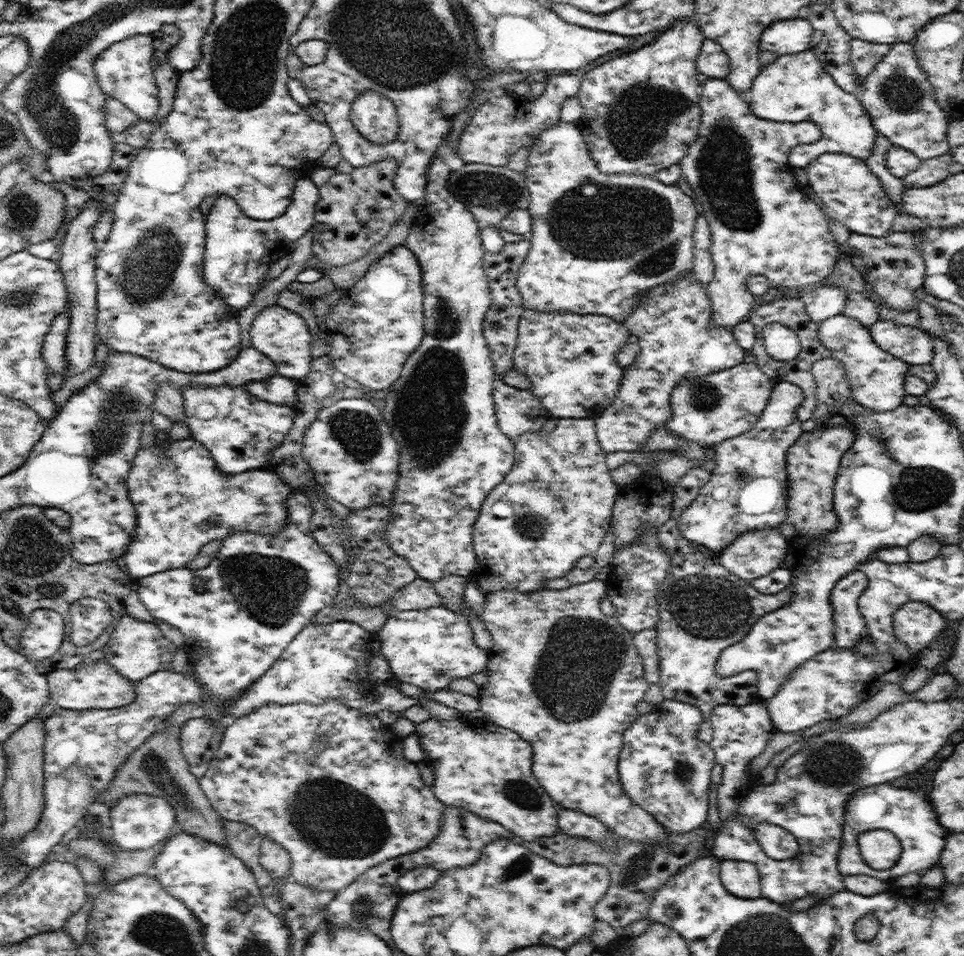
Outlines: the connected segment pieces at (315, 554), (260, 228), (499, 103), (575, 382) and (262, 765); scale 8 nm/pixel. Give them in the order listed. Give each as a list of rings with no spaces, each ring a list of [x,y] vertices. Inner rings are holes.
[[[294,490],[286,499],[286,506],[289,510],[287,524],[277,534],[270,534],[270,536],[262,536],[256,532],[249,530],[242,530],[242,534],[233,532],[230,536],[224,538],[221,548],[214,559],[206,568],[192,570],[190,568],[182,567],[177,569],[170,569],[161,573],[156,573],[144,578],[138,579],[139,597],[142,604],[150,611],[150,614],[155,619],[163,620],[172,626],[177,626],[184,635],[184,648],[189,654],[189,663],[191,664],[194,674],[197,676],[197,681],[201,687],[205,688],[205,697],[201,698],[201,704],[195,709],[198,716],[208,717],[213,721],[223,719],[227,714],[225,706],[230,701],[233,701],[240,693],[245,691],[253,682],[256,682],[269,668],[274,664],[274,661],[284,652],[284,649],[294,640],[297,634],[313,620],[313,616],[324,607],[335,604],[334,598],[338,592],[338,585],[342,582],[340,579],[339,566],[334,562],[334,559],[326,554],[326,551],[317,544],[311,528],[309,527],[314,509],[310,499],[301,492],[301,490]],[[200,577],[207,584],[207,589],[204,593],[198,593],[194,589],[194,579]]]
[[[300,177],[295,182],[289,207],[277,219],[262,220],[246,216],[238,202],[230,195],[215,197],[205,219],[206,248],[202,278],[206,286],[232,306],[237,313],[252,302],[262,288],[271,265],[292,252],[291,246],[311,230],[315,219],[315,206],[319,190],[310,177]]]
[[[571,73],[554,75],[546,83],[542,95],[534,101],[522,96],[507,96],[504,87],[492,88],[492,98],[481,104],[473,113],[470,124],[464,128],[464,138],[460,138],[458,152],[467,163],[486,163],[492,166],[508,164],[508,158],[519,148],[528,149],[538,135],[561,120],[560,107],[565,98],[576,97],[581,87],[581,76]]]
[[[526,309],[518,325],[514,367],[530,379],[531,391],[552,417],[595,419],[603,415],[616,398],[625,369],[618,364],[616,355],[631,340],[633,338],[623,323],[601,314],[544,313]]]
[[[327,700],[318,706],[297,703],[286,706],[265,704],[251,714],[235,719],[226,728],[220,747],[218,747],[216,755],[212,757],[206,773],[199,779],[199,784],[214,811],[222,820],[253,826],[263,838],[266,837],[277,842],[289,852],[291,873],[288,879],[296,884],[308,886],[314,892],[338,892],[346,886],[350,886],[359,874],[365,873],[373,866],[430,845],[442,826],[445,804],[442,804],[436,798],[434,791],[424,784],[416,763],[412,763],[404,757],[402,741],[403,738],[398,737],[390,725],[383,724],[376,715],[365,715],[361,710],[348,708],[339,700]]]

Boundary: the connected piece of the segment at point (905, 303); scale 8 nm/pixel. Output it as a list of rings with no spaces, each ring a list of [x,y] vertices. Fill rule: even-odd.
[[[891,231],[888,236],[876,237],[851,232],[845,243],[845,252],[852,264],[864,276],[864,281],[888,307],[896,311],[917,309],[915,292],[923,287],[925,260],[909,231]]]

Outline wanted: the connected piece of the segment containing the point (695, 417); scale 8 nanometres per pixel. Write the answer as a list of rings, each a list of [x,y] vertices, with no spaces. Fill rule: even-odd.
[[[742,362],[726,370],[695,376],[690,381],[683,378],[671,394],[673,417],[666,428],[683,441],[714,448],[719,442],[753,428],[766,409],[775,385],[773,378],[762,372],[755,362]]]

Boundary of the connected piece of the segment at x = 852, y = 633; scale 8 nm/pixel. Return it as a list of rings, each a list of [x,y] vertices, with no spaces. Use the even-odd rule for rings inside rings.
[[[856,569],[840,578],[831,590],[830,600],[835,626],[833,648],[856,648],[856,642],[861,638],[866,637],[870,640],[864,617],[860,614],[858,606],[858,599],[868,587],[868,581],[868,577],[860,569]]]

